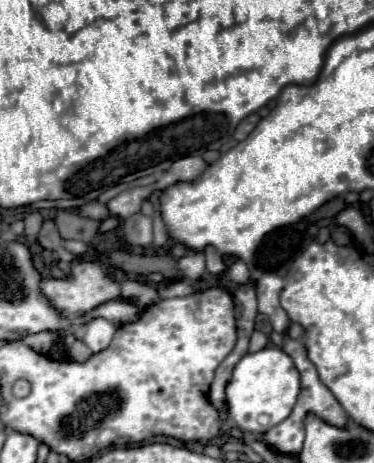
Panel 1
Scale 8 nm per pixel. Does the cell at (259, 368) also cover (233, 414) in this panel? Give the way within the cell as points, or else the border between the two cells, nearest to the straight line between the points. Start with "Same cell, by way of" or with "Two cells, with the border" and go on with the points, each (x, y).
Same cell, by way of (245, 376)

